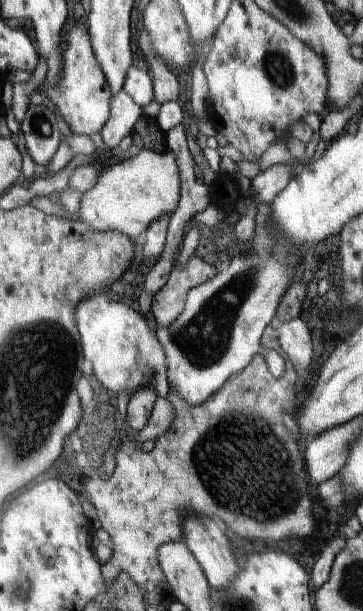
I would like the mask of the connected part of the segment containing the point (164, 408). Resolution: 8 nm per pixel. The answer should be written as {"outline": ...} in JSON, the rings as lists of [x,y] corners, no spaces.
{"outline":[[[157,397],[152,408],[151,416],[149,417],[147,426],[142,428],[138,433],[135,433],[135,443],[138,446],[147,440],[157,440],[167,432],[171,423],[175,418],[175,409],[169,399]]]}

